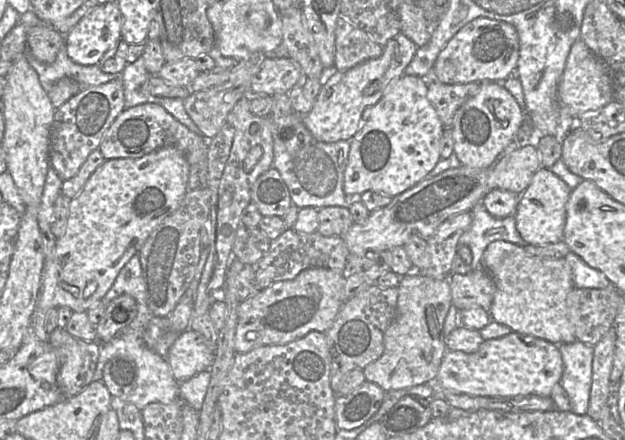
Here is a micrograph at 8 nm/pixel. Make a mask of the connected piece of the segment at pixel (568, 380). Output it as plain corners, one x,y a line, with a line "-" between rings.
583,343
557,345
564,364
560,385
567,392
571,411
586,415
592,384
594,348

